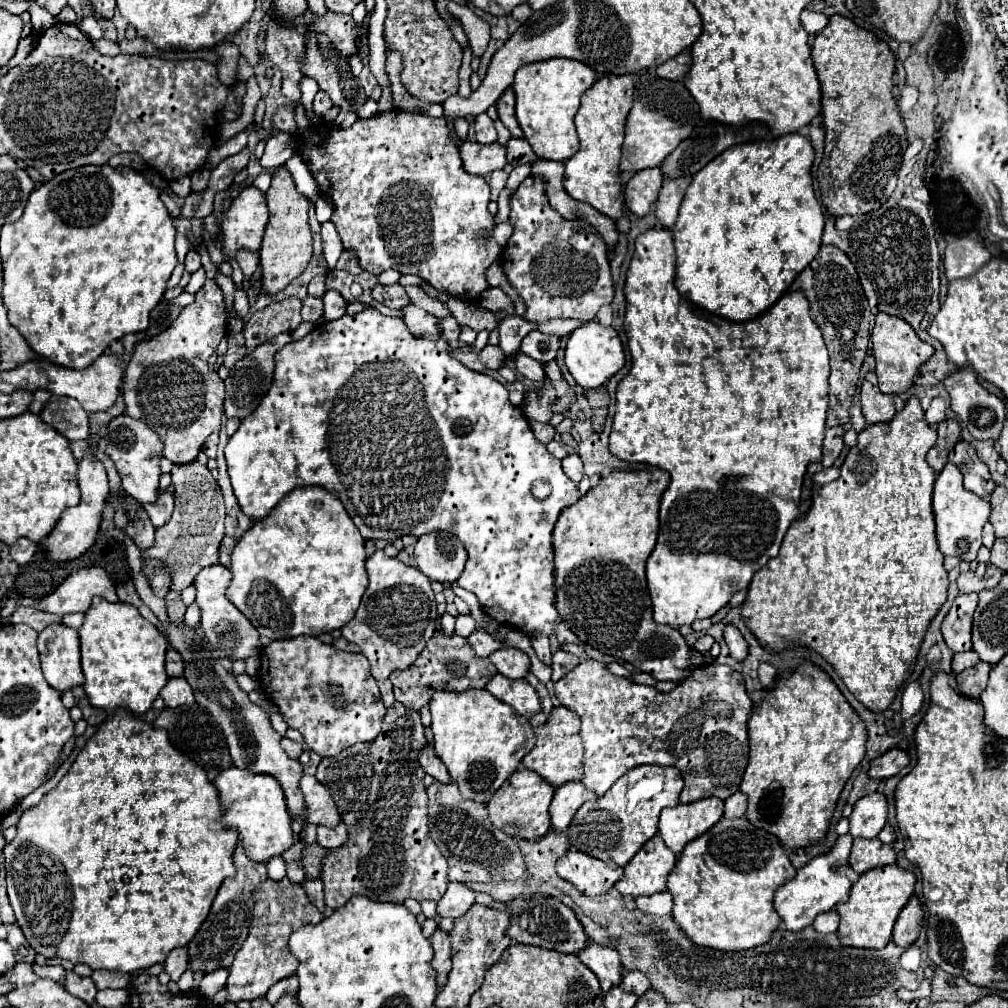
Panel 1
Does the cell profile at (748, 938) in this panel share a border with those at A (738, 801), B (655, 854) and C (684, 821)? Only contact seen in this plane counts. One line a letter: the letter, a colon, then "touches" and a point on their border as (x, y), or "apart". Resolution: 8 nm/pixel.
A: touches (733, 818)
B: touches (669, 872)
C: touches (699, 836)

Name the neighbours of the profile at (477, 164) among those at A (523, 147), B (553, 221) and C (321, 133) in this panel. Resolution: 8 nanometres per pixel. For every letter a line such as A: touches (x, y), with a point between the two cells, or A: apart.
A: touches (506, 153)
B: apart
C: touches (464, 167)

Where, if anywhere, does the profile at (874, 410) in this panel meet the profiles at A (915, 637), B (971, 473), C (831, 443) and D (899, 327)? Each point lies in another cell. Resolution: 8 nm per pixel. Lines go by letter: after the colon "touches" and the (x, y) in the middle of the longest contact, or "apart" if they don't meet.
A: touches (883, 421)
B: apart
C: apart
D: touches (878, 385)

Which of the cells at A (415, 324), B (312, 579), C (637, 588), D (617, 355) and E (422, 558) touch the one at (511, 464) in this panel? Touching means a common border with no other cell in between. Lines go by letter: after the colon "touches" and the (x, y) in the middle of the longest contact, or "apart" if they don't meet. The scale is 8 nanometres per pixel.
A: touches (416, 335)
B: touches (327, 491)
C: touches (552, 556)
D: apart
E: touches (458, 540)

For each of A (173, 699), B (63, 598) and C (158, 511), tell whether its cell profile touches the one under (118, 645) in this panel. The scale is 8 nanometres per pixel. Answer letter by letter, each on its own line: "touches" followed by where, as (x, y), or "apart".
A: touches (163, 686)
B: touches (101, 597)
C: apart

